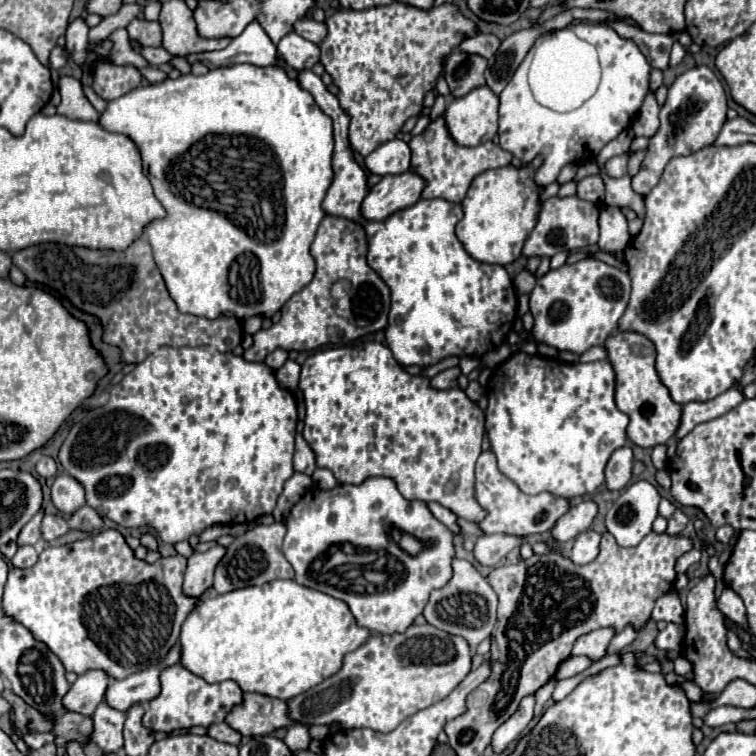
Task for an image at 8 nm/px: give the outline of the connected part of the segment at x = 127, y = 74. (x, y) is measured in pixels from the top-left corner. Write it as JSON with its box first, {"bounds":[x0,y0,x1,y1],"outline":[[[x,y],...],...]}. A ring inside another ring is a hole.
{"bounds":[91,59,141,99],"outline":[[[97,59],[91,67],[93,91],[105,99],[117,99],[117,93],[127,93],[141,83],[141,73],[133,65],[115,65],[109,59]]]}

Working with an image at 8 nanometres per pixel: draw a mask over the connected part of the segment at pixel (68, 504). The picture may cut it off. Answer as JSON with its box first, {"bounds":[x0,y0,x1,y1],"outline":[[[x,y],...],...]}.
{"bounds":[51,475,85,515],"outline":[[[57,475],[51,485],[51,501],[61,513],[71,515],[85,505],[85,491],[71,475]]]}

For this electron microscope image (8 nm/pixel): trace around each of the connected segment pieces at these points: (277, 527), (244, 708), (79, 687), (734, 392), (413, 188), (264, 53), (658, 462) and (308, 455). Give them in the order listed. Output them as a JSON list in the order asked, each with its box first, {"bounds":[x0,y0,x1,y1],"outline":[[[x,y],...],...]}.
[{"bounds":[213,523,295,593],"outline":[[[283,523],[257,525],[257,527],[249,529],[245,535],[237,537],[227,547],[223,559],[215,567],[215,581],[213,581],[215,591],[217,593],[229,593],[229,591],[235,591],[241,587],[263,585],[263,583],[275,581],[275,579],[293,579],[295,573],[279,549],[283,545],[283,537],[285,537],[285,525]]]},{"bounds":[225,693,293,737],"outline":[[[245,693],[243,701],[227,713],[225,723],[243,737],[269,735],[279,727],[289,727],[293,721],[287,715],[287,705],[259,693]]]},{"bounds":[63,671,111,715],"outline":[[[87,671],[77,677],[77,681],[71,685],[69,693],[63,697],[63,703],[67,709],[91,715],[95,713],[97,705],[105,701],[105,691],[111,679],[103,671]]]},{"bounds":[675,387,743,439],"outline":[[[737,387],[729,389],[727,393],[721,393],[719,397],[711,399],[711,401],[705,401],[705,403],[699,403],[699,401],[693,401],[693,403],[687,403],[683,405],[683,413],[681,413],[681,423],[677,427],[677,433],[675,433],[675,439],[683,439],[687,433],[691,433],[691,429],[699,423],[705,423],[705,421],[711,421],[723,413],[727,413],[729,409],[733,409],[735,405],[739,405],[743,401],[743,393]]]},{"bounds":[361,171,425,221],"outline":[[[411,171],[383,177],[363,199],[361,215],[367,221],[385,221],[389,215],[415,205],[423,187],[425,181]]]},{"bounds":[185,21,289,71],"outline":[[[251,21],[239,37],[235,37],[225,49],[219,51],[203,51],[185,55],[189,63],[207,61],[211,67],[227,67],[235,63],[249,63],[255,67],[271,67],[279,65],[289,71],[289,65],[277,55],[277,45],[267,37],[265,29],[259,21]]]},{"bounds":[651,445,667,469],"outline":[[[657,445],[657,447],[653,447],[651,457],[653,457],[655,469],[665,469],[665,467],[667,467],[667,445]]]},{"bounds":[293,433,317,475],"outline":[[[301,433],[297,435],[297,441],[295,441],[293,465],[295,465],[295,471],[305,473],[305,475],[313,475],[313,471],[317,469],[317,465],[315,465],[315,455],[313,455],[311,447],[307,445],[307,441],[303,439]]]}]

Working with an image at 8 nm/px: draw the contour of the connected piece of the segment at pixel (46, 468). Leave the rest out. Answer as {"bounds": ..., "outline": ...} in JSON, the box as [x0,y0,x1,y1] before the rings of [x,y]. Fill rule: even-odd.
{"bounds":[35,457,57,479],"outline":[[[43,457],[43,459],[39,459],[35,467],[37,467],[37,475],[43,477],[43,479],[55,477],[55,473],[57,473],[57,465],[55,465],[55,461],[53,461],[51,457]]]}

